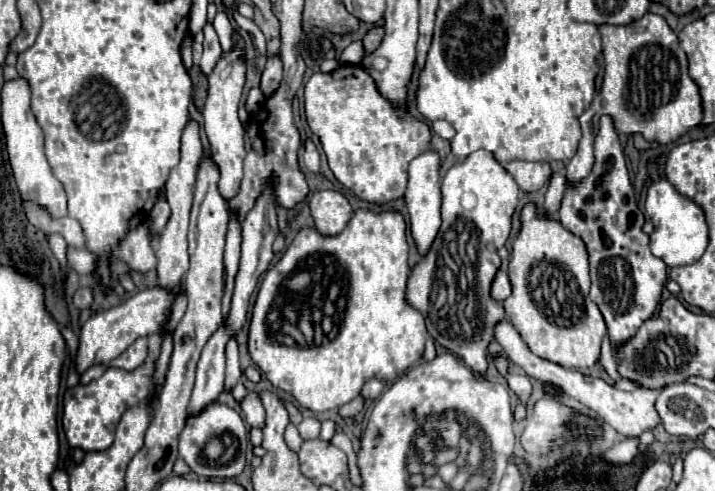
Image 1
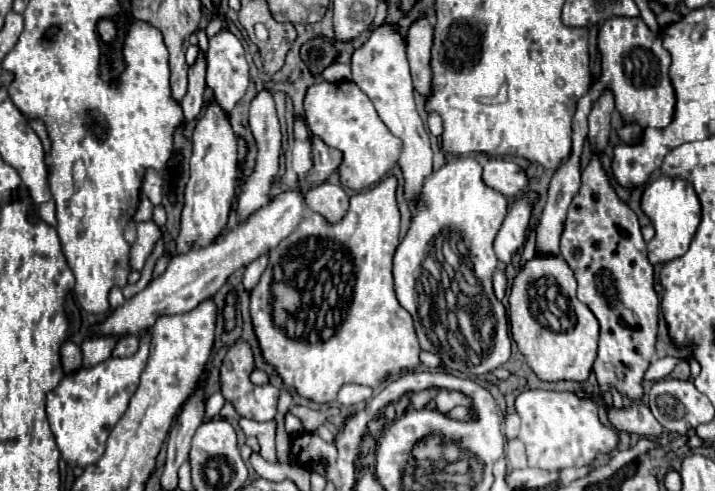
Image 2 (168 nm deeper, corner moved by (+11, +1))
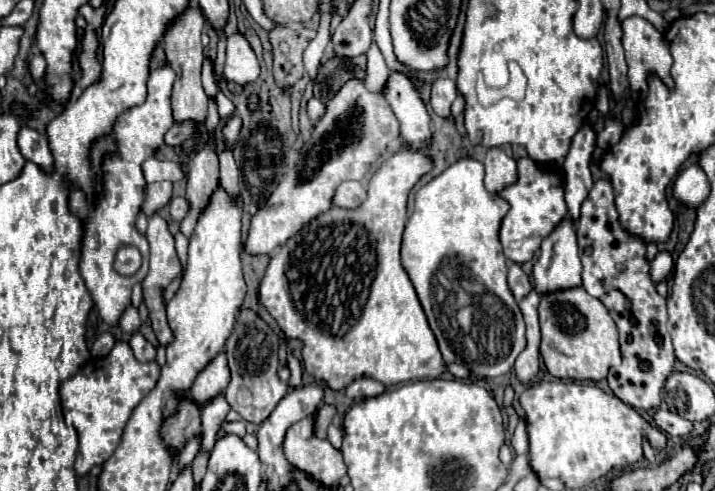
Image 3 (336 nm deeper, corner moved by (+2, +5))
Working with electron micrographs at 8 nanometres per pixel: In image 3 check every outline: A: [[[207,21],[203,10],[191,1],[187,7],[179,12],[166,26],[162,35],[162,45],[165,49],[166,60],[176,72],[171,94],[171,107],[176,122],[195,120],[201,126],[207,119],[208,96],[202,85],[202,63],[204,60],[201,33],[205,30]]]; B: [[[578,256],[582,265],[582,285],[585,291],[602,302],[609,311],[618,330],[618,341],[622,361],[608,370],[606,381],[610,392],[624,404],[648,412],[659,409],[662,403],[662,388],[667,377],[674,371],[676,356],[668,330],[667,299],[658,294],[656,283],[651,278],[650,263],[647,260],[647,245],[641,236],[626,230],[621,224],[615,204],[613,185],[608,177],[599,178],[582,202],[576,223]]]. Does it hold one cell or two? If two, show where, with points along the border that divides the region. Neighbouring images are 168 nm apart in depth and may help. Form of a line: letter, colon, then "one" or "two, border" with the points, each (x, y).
A: one
B: one

